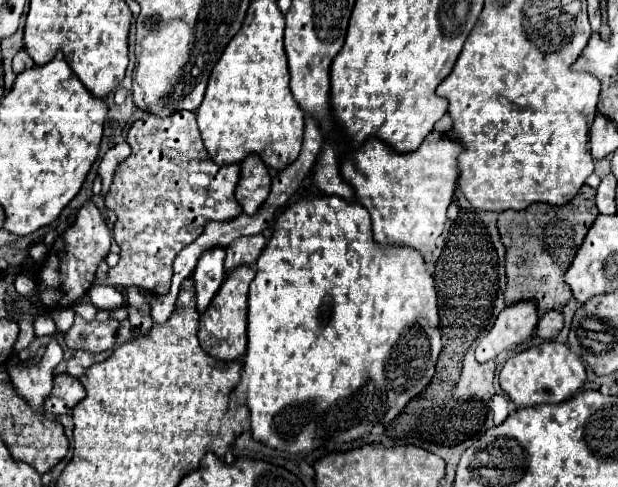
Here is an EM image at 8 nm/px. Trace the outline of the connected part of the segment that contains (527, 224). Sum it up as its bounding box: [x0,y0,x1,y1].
[497,184,599,316]

